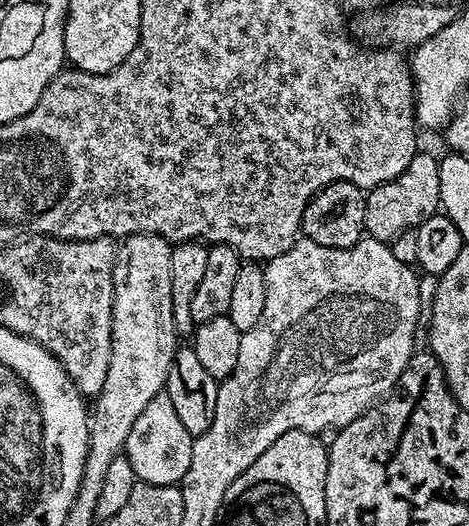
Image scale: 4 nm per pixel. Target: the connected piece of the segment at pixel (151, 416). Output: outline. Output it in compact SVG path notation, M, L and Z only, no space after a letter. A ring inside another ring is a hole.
M163 393L152 397L152 401L148 401L148 405L141 411L140 417L136 417L128 432L124 454L128 461L132 461L132 473L136 473L139 483L173 487L181 484L184 473L188 473L194 440L195 436L190 435L180 422L172 401Z

